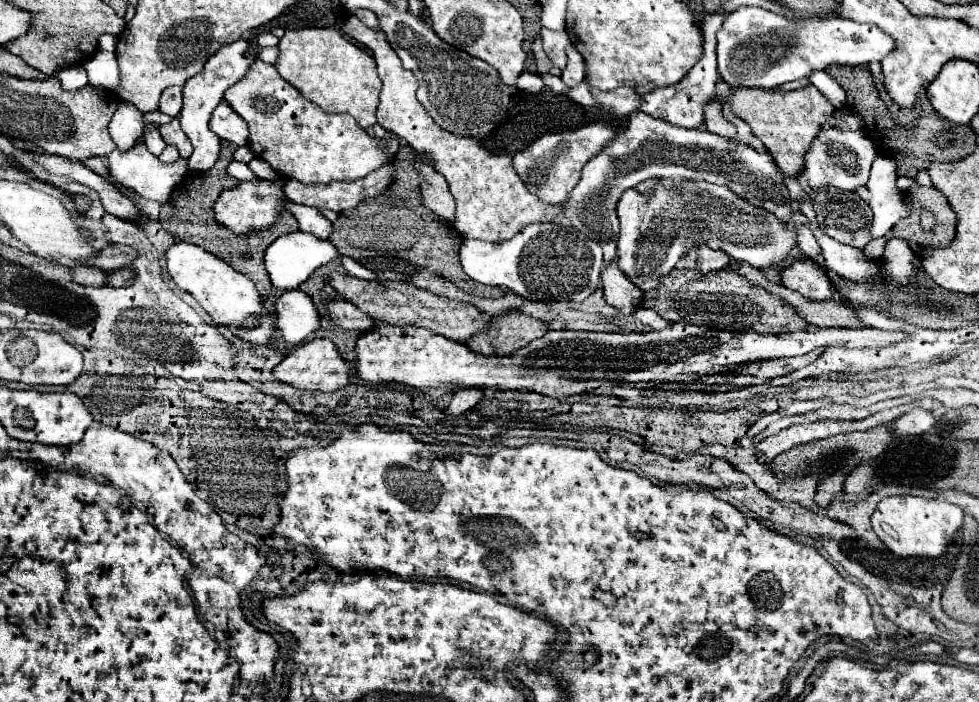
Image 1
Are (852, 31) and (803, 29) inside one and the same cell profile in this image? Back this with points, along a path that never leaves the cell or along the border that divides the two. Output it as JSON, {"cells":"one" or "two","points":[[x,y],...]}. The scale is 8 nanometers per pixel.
{"cells":"one","points":[[841,24]]}

